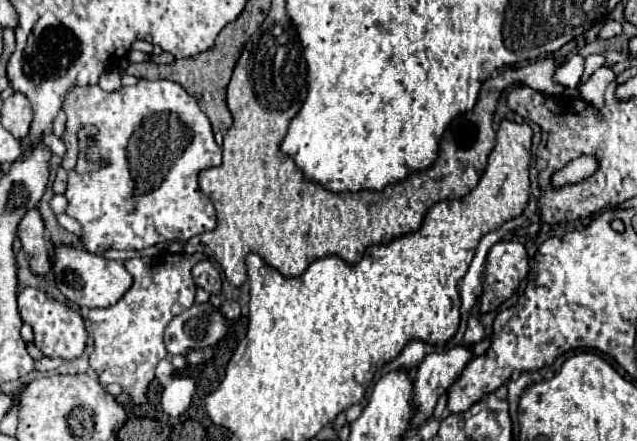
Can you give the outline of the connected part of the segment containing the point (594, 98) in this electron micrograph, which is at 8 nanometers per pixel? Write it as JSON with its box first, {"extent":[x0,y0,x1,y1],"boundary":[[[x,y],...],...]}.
{"extent":[580,66,616,108],"boundary":[[[602,66],[598,68],[592,78],[580,86],[580,92],[582,92],[582,98],[592,104],[594,108],[602,108],[604,106],[604,92],[606,92],[606,86],[616,78],[616,74],[608,68],[608,66]]]}

